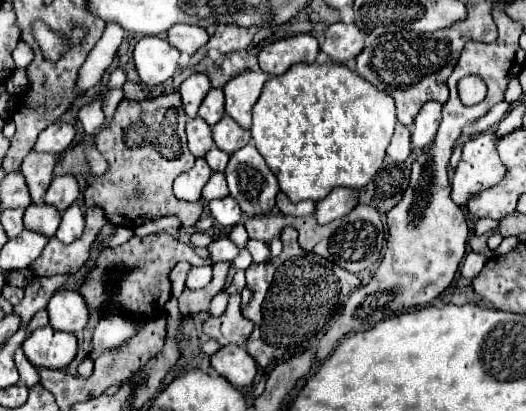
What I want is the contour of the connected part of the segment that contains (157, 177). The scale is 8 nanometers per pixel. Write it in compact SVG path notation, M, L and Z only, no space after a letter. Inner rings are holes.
M166 93L140 103L122 99L114 111L110 125L104 131L94 135L94 147L108 161L106 173L98 177L90 173L88 159L86 159L86 145L84 141L80 141L78 145L66 149L64 157L58 159L54 175L84 177L86 207L100 207L112 225L136 229L146 221L154 221L166 215L176 215L180 217L184 227L190 227L200 219L204 209L202 203L186 203L176 199L172 193L174 179L184 171L188 171L196 159L188 151L184 125L186 125L186 113L182 109L182 101L178 93ZM162 131L164 133L174 131L178 139L156 139ZM138 211L144 211L144 213L138 213Z

